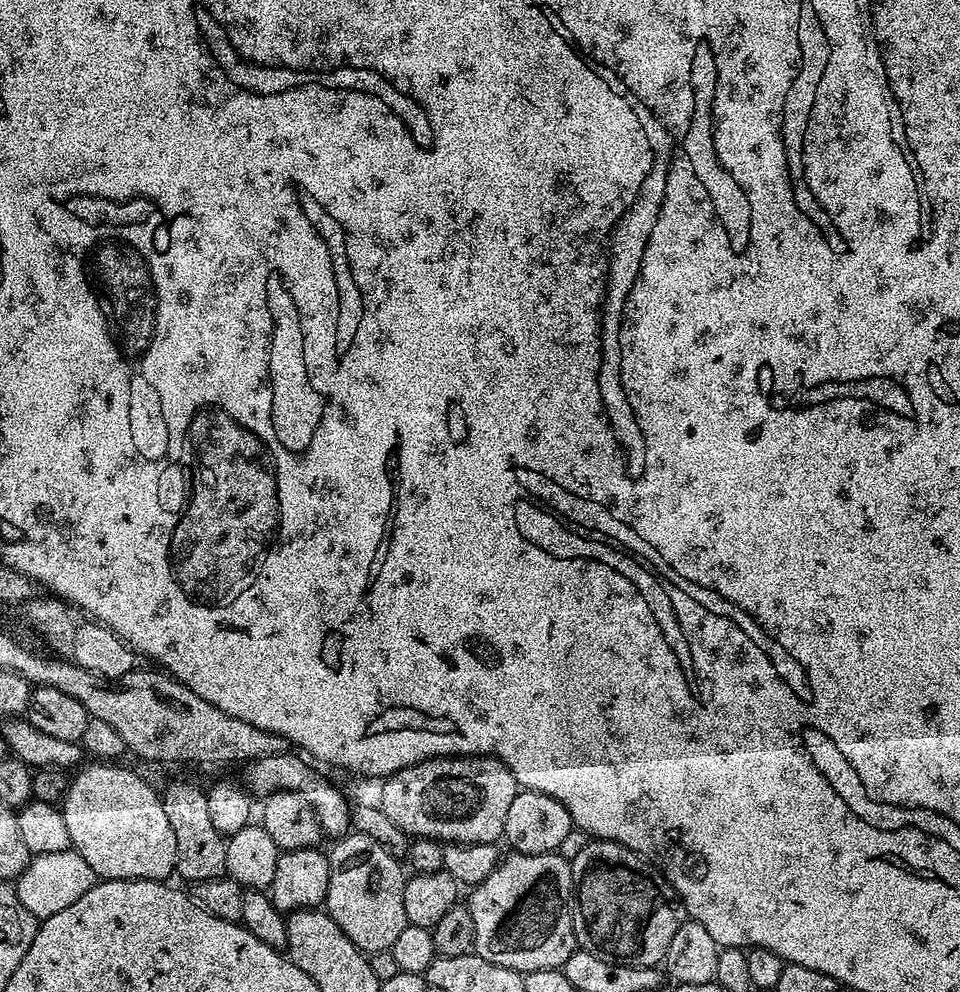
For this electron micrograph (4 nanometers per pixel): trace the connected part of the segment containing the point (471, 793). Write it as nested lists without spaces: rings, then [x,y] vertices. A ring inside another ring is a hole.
[[[435,756],[414,766],[406,766],[387,777],[380,788],[378,803],[382,811],[409,838],[438,840],[449,844],[496,844],[504,835],[506,814],[518,791],[514,774],[492,756]]]

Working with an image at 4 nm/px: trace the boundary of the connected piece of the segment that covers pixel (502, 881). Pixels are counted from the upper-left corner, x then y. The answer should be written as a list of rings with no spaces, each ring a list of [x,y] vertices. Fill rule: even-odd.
[[[559,851],[546,854],[512,852],[501,859],[496,869],[480,884],[471,889],[472,897],[466,900],[470,918],[474,918],[475,955],[486,958],[498,966],[506,966],[518,973],[534,970],[563,969],[566,958],[577,951],[578,945],[572,921],[574,881],[572,866],[560,857]]]

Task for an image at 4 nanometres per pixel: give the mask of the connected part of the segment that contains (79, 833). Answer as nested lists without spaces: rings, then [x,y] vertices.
[[[88,762],[71,777],[62,799],[62,811],[72,848],[86,858],[86,866],[90,866],[100,880],[167,881],[168,875],[171,877],[176,871],[176,843],[161,793],[157,789],[155,792],[138,773],[122,765],[120,762]]]

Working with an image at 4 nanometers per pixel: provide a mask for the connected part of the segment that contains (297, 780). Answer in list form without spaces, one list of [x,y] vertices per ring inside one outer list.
[[[285,754],[283,756],[263,756],[257,760],[251,761],[243,769],[243,783],[246,785],[247,791],[252,794],[267,794],[270,792],[299,792],[304,796],[306,802],[310,804],[316,812],[316,817],[320,823],[320,831],[325,837],[339,838],[349,831],[352,823],[352,813],[350,811],[350,803],[331,784],[328,780],[316,776],[316,772],[311,768],[313,765],[307,759],[301,758],[299,755]]]

